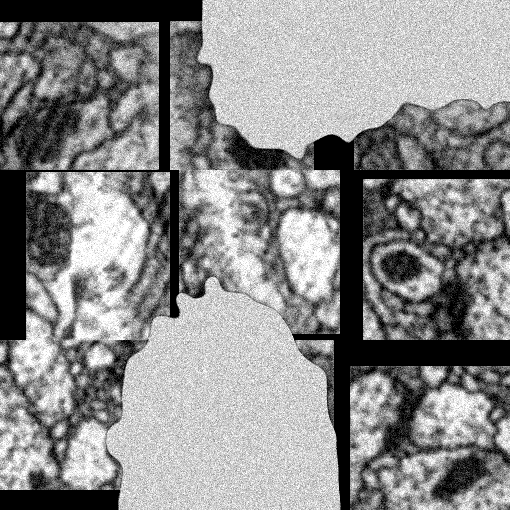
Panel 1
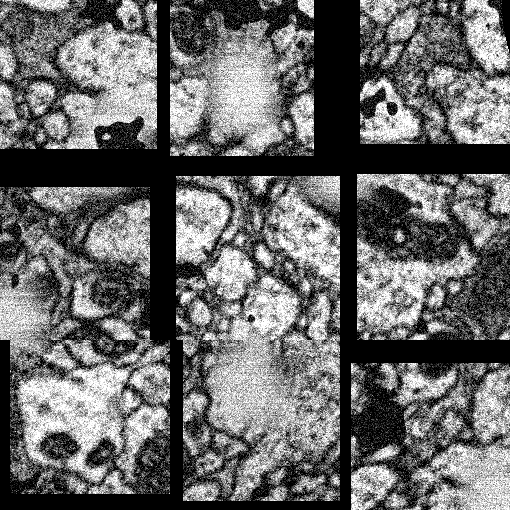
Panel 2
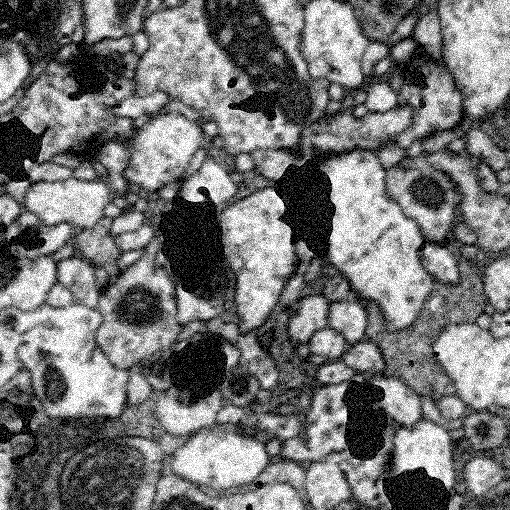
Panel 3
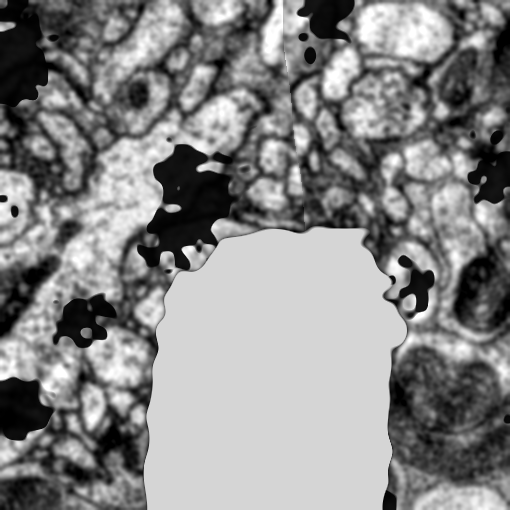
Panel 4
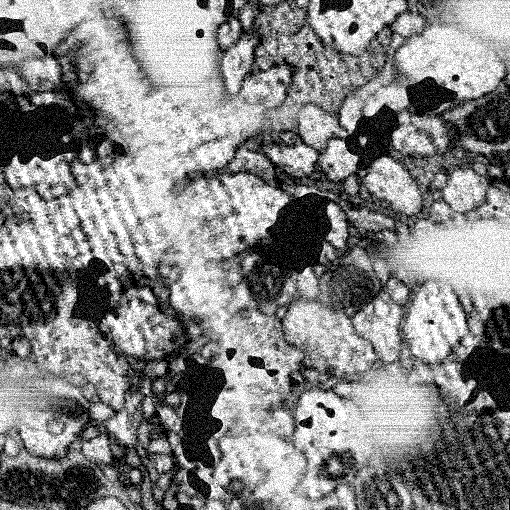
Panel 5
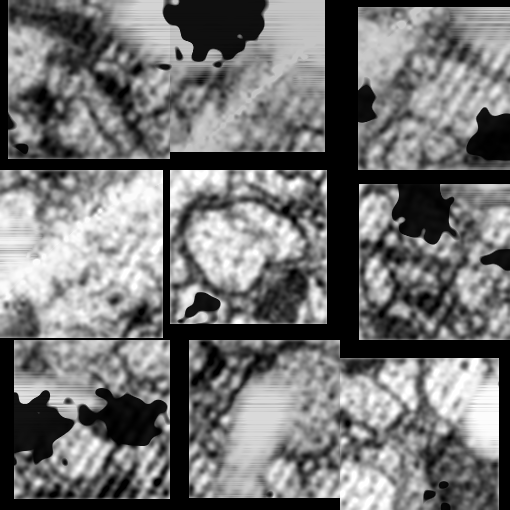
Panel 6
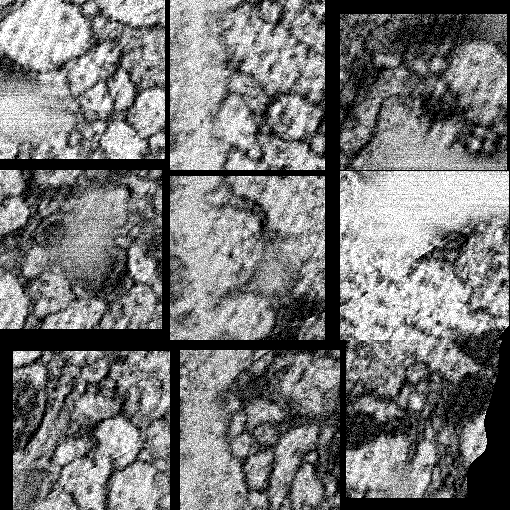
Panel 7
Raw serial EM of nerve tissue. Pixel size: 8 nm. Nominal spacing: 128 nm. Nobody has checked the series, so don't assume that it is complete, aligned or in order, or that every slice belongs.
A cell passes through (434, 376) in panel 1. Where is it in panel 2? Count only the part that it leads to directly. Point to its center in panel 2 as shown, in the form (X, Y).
(387, 61)

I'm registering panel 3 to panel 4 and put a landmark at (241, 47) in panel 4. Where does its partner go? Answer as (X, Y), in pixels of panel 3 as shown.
(462, 294)

